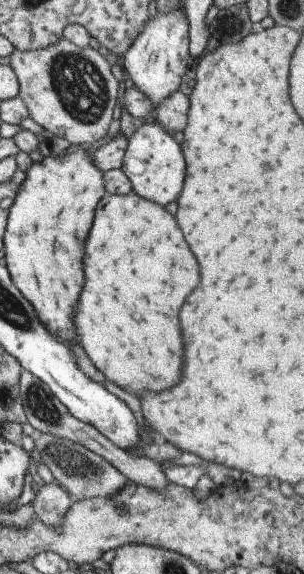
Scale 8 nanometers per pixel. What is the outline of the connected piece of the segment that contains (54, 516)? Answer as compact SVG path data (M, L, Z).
M44 484L34 495L31 507L34 517L39 522L43 522L47 528L57 530L60 526L62 529L64 514L67 513L72 502L73 500L63 491L63 488L56 484Z

